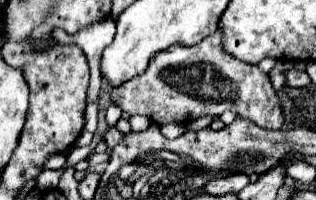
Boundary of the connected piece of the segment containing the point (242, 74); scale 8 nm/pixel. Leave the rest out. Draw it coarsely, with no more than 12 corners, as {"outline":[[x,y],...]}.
{"outline":[[217,44],[173,46],[111,104],[155,124],[225,110],[285,122],[269,76]]}

